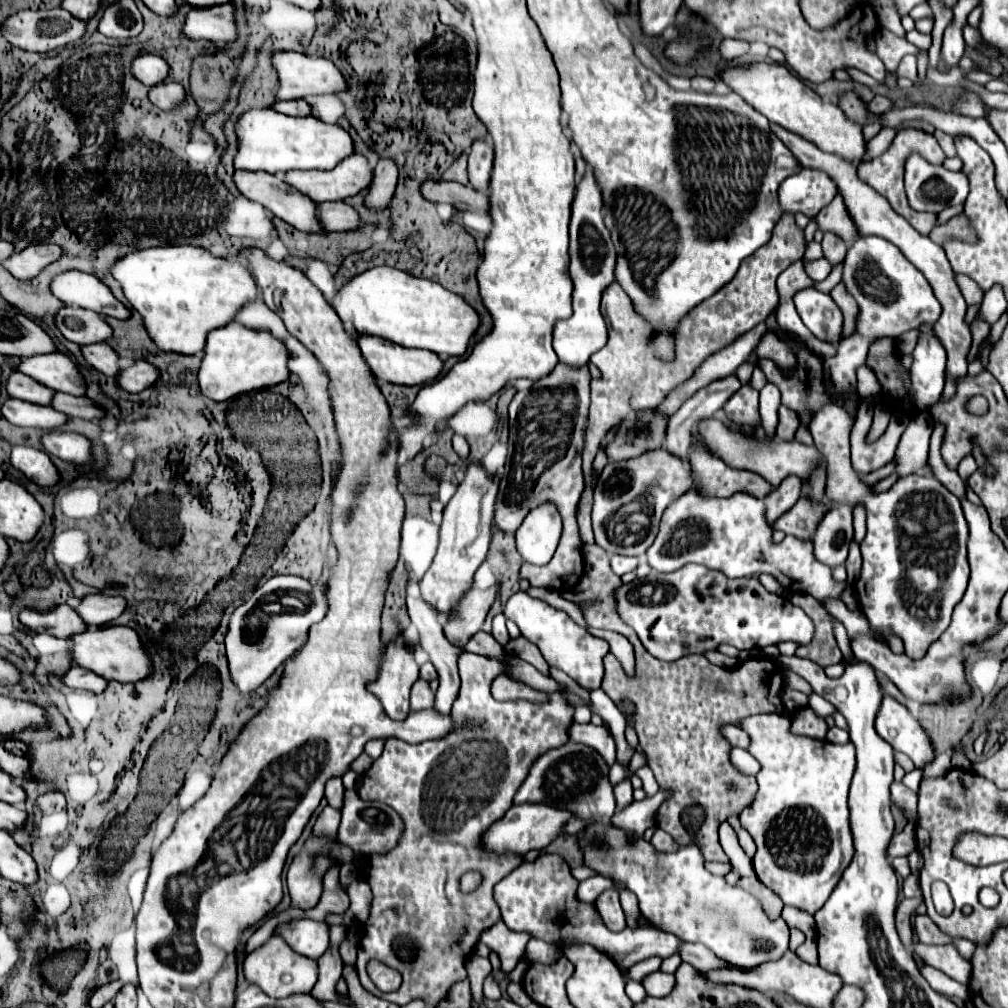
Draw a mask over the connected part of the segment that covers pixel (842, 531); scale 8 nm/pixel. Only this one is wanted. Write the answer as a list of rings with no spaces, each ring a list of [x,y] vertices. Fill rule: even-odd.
[[[831,507],[819,523],[813,537],[813,555],[827,567],[839,567],[847,559],[849,543],[853,539],[851,507]]]

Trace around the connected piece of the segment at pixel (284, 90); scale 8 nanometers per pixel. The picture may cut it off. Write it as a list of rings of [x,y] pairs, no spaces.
[[[279,51],[273,55],[273,65],[279,75],[279,99],[305,99],[309,95],[325,95],[325,93],[341,93],[347,91],[349,85],[341,71],[333,65],[333,61],[323,57],[309,57],[305,53],[295,51]]]

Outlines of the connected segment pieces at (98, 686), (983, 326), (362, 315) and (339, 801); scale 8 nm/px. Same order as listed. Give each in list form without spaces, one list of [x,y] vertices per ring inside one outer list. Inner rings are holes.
[[[71,667],[65,677],[63,677],[65,685],[69,687],[81,687],[81,689],[89,689],[93,693],[103,693],[107,687],[107,679],[95,675],[93,671],[85,669],[85,667]]]
[[[974,320],[970,324],[970,329],[973,337],[971,349],[967,356],[968,363],[972,363],[976,357],[976,354],[979,350],[980,344],[985,339],[985,337],[989,334],[990,326],[981,320]]]
[[[373,267],[361,275],[355,275],[333,299],[331,303],[345,325],[353,325],[357,333],[363,335],[377,335],[381,339],[393,341],[401,347],[415,347],[415,349],[429,349],[441,357],[461,357],[467,351],[467,345],[475,331],[481,325],[479,313],[465,303],[463,297],[443,289],[439,283],[429,279],[417,279],[405,271],[395,267]]]
[[[339,777],[329,779],[329,783],[325,787],[325,797],[327,797],[327,801],[329,801],[331,807],[335,807],[335,809],[343,807],[343,791],[345,789],[343,789],[343,783],[341,783]]]

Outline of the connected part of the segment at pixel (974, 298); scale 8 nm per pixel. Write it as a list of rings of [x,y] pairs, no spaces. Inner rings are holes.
[[[955,274],[955,280],[968,306],[982,302],[983,291],[975,281],[962,274]]]

